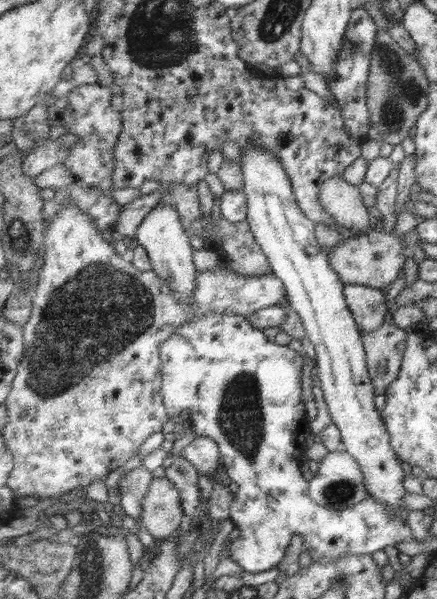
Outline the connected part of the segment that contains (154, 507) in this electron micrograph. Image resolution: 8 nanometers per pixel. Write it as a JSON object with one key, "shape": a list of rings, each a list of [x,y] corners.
{"shape":[[[155,478],[146,495],[141,516],[148,532],[161,541],[169,540],[172,532],[178,530],[184,515],[180,489],[169,478]]]}

